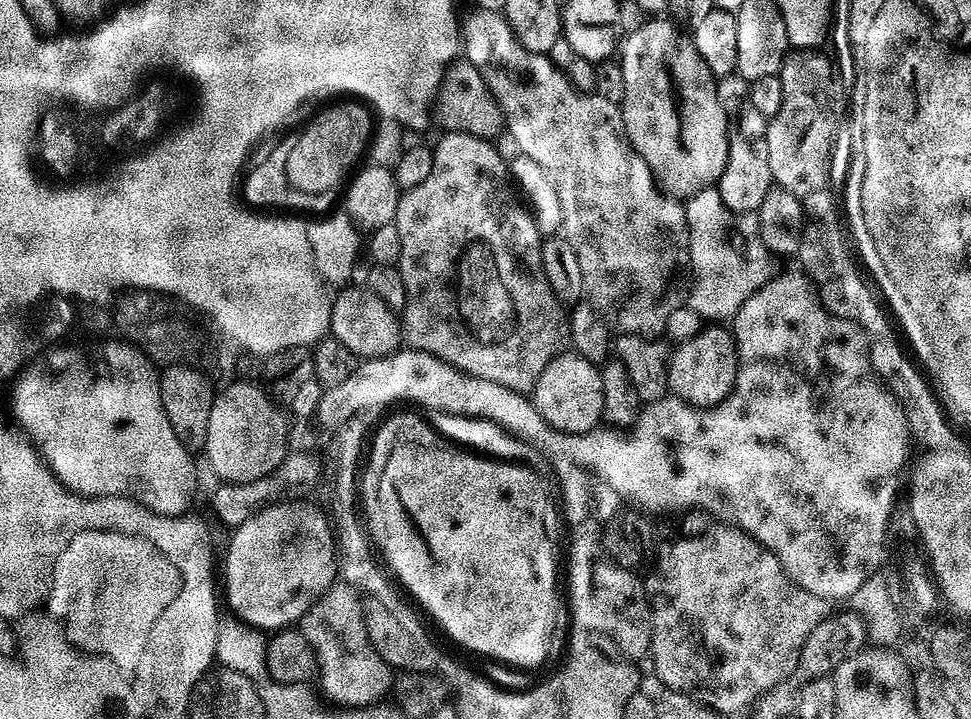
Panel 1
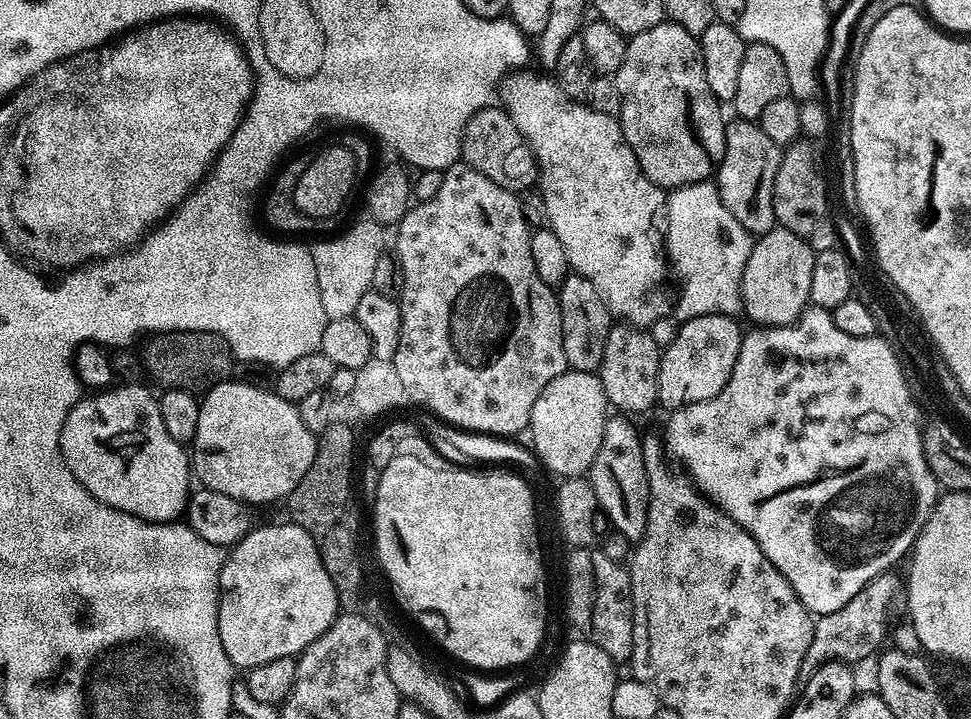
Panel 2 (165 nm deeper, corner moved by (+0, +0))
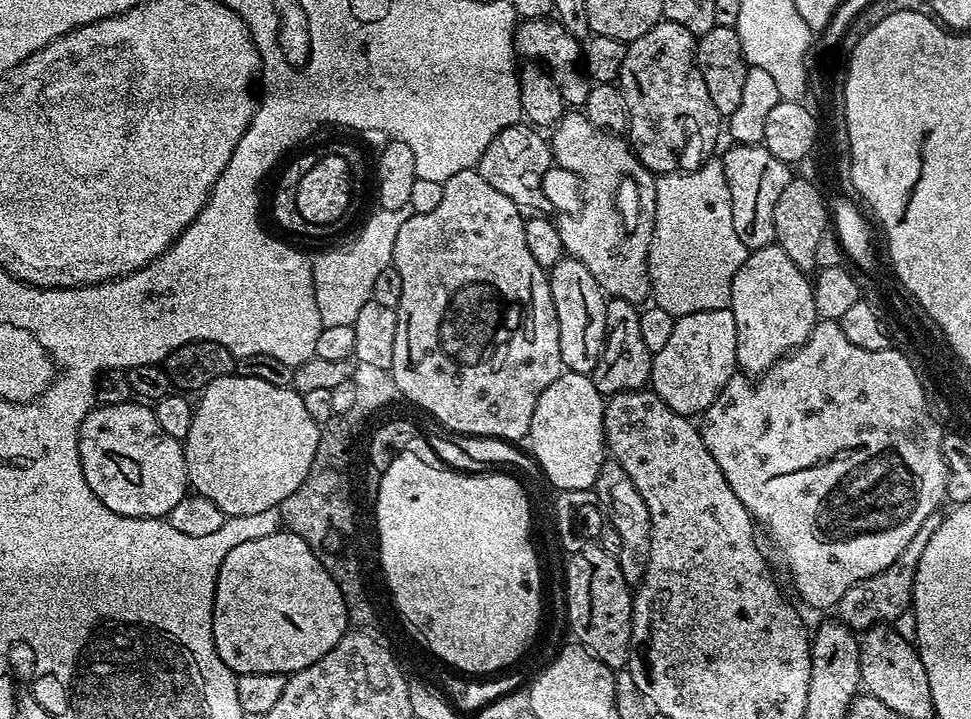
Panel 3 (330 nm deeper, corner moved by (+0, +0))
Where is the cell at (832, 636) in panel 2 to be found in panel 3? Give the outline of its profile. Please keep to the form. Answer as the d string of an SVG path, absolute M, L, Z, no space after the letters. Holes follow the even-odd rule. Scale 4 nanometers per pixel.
M939 511L932 512L930 518L926 518L926 522L922 522L922 526L918 526L918 534L914 534L914 538L910 538L906 550L902 550L902 554L898 554L895 562L886 566L886 570L878 570L878 574L850 586L850 590L846 590L846 594L842 594L838 605L840 623L860 634L878 624L892 622L903 612L909 611L912 602L912 587L918 570L918 562L922 558L922 550L926 550L926 542L930 538L930 534L934 534L934 530L938 530L941 519Z

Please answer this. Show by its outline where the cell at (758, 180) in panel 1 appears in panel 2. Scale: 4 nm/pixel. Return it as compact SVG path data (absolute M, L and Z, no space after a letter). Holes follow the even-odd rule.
M732 118L725 123L724 150L714 172L714 183L726 210L756 238L777 227L772 195L781 155L781 145L770 142L757 121Z

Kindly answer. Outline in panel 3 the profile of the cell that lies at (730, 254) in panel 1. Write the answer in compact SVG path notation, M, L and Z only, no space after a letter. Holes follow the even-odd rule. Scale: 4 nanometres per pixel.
M709 158L693 172L661 175L655 186L656 225L652 227L652 245L648 247L648 279L655 307L666 310L674 317L729 307L732 279L734 274L738 274L750 249L742 246L742 238L738 238L734 230L734 214L723 163L719 159Z

